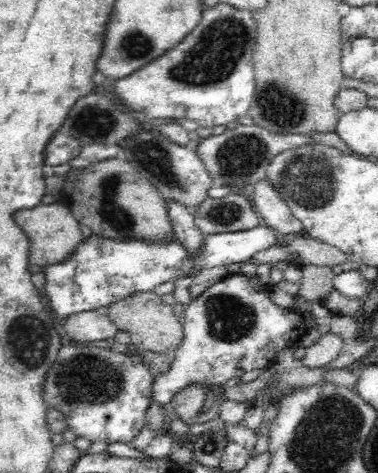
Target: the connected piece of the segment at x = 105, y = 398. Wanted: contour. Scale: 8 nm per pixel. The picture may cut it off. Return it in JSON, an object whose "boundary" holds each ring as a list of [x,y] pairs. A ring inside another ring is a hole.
{"boundary":[[[90,344],[62,345],[58,350],[58,360],[50,368],[45,378],[44,397],[48,406],[66,415],[68,428],[77,437],[87,438],[90,442],[129,442],[144,426],[145,414],[153,401],[153,374],[144,363],[134,364],[130,354],[119,353],[111,348],[96,347]]]}

